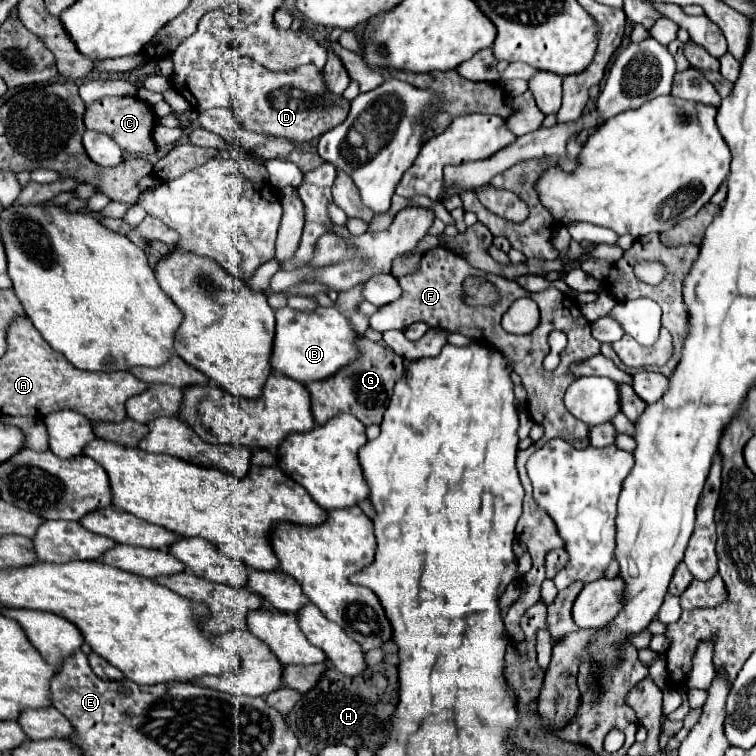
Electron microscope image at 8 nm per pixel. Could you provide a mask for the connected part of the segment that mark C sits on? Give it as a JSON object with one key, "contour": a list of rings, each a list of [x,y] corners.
{"contour":[[[119,96],[119,98],[99,98],[93,104],[85,106],[85,126],[87,130],[105,132],[111,136],[125,152],[133,156],[149,156],[157,150],[153,142],[153,128],[155,128],[155,114],[151,114],[151,106],[147,102],[141,102],[135,96]]]}

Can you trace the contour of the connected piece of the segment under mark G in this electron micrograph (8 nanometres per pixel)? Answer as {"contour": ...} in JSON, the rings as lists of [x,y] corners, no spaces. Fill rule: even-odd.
{"contour":[[[367,338],[359,340],[359,348],[361,356],[353,364],[349,364],[349,368],[341,368],[335,376],[327,380],[305,384],[311,392],[311,410],[317,424],[325,424],[337,414],[353,414],[365,426],[381,424],[383,412],[393,394],[393,384],[397,382],[397,378],[403,376],[403,358],[395,354],[389,346],[381,346]]]}

